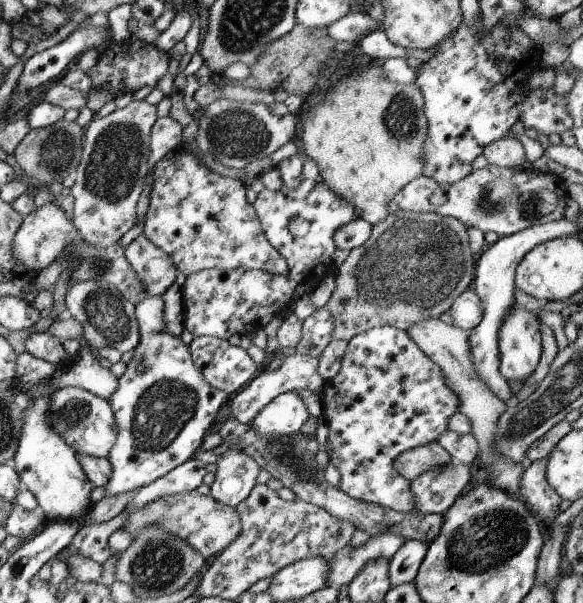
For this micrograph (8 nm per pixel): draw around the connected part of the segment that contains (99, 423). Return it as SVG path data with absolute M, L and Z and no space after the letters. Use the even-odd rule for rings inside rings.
M77 387L58 388L50 394L45 420L53 432L61 436L64 443L77 455L106 458L116 441L115 419L110 404L105 399Z

